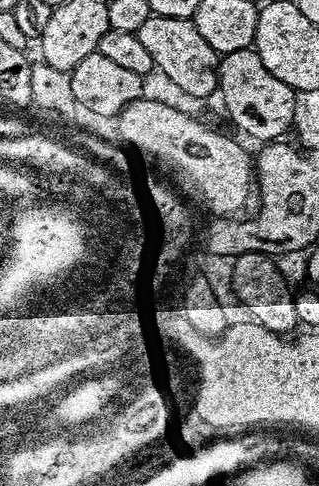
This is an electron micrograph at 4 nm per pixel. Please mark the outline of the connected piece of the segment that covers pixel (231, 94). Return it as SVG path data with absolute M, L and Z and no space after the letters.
M254 49L237 50L221 55L218 63L217 93L222 94L222 102L230 113L230 122L238 130L243 130L258 144L281 139L282 133L293 127L293 102L295 91L284 80L272 76Z

